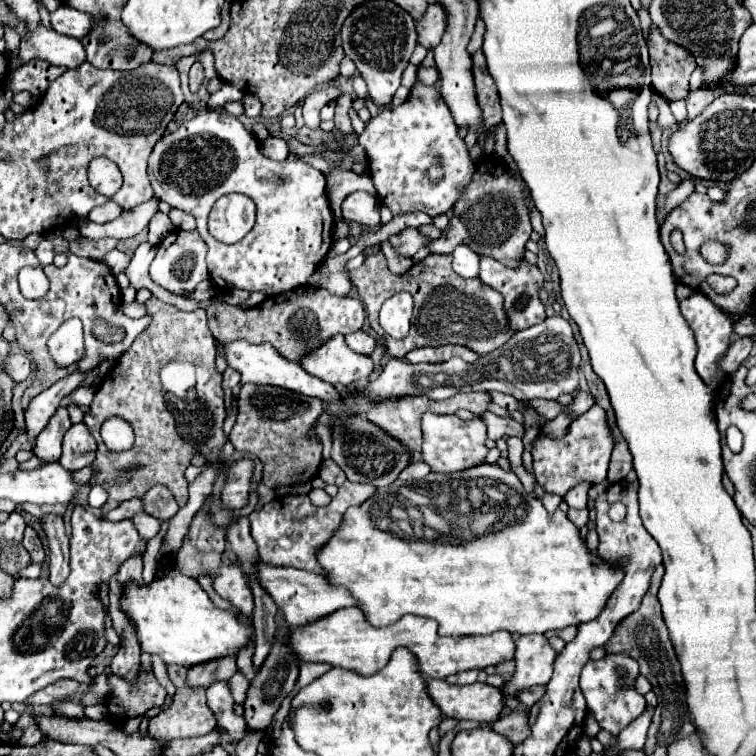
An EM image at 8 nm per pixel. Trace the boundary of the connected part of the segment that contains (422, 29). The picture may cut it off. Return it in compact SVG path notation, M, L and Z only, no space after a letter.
M435 2L427 8L425 16L417 22L417 32L421 36L419 44L423 44L425 48L433 50L437 46L437 42L441 42L443 34L445 34L445 26L447 26L447 12L445 8Z

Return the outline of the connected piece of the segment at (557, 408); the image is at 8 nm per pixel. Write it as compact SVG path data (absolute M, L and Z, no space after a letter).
M533 400L533 402L529 402L539 414L543 414L547 420L553 420L555 416L559 416L559 414L563 414L563 410L565 410L565 406L563 404L559 404L559 402L547 402L547 400Z

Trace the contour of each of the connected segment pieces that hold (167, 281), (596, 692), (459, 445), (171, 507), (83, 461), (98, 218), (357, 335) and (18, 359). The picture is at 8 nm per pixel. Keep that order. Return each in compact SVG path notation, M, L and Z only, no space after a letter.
M173 230L163 242L157 244L157 256L151 262L151 280L173 294L193 294L197 284L209 274L205 264L205 252L205 242L197 234L197 230Z
M607 654L601 660L589 660L583 668L583 678L581 678L581 690L587 698L589 710L593 712L599 726L613 736L617 736L623 728L627 728L631 720L635 720L647 706L644 696L637 694L630 682L625 683L622 680L619 670L626 672L626 677L637 677L640 674L638 663L631 656Z
M427 412L421 418L421 428L423 428L423 460L425 460L425 464L431 466L431 472L453 474L453 472L461 472L461 470L485 464L485 458L487 458L487 452L489 452L489 448L485 446L485 442L487 442L487 428L485 428L485 424L479 418L461 420L457 416L437 416L437 414Z
M155 484L145 496L143 496L143 504L145 504L145 512L153 514L159 520L169 520L175 516L175 512L179 510L175 496L171 494L169 488L165 488L163 484Z
M73 424L63 436L63 454L59 464L65 470L81 470L93 462L97 444L85 424Z
M107 202L107 204L99 206L99 208L93 208L93 210L89 212L89 220L91 220L91 222L99 222L99 224L103 224L103 222L109 222L109 220L119 218L121 212L123 212L123 210L119 208L119 204Z
M357 330L357 332L349 334L349 336L345 336L345 342L357 354L371 354L375 350L375 340L363 330Z
M13 354L13 356L9 356L9 360L5 364L5 370L9 372L9 376L15 382L23 382L25 378L29 378L31 366L33 366L33 362L25 354Z

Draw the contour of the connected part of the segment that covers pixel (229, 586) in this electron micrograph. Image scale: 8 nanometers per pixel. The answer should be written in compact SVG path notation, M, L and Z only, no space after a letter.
M221 566L217 576L215 576L213 588L221 598L229 600L245 616L251 616L251 612L253 612L253 594L251 594L251 588L245 580L245 574L239 568Z

